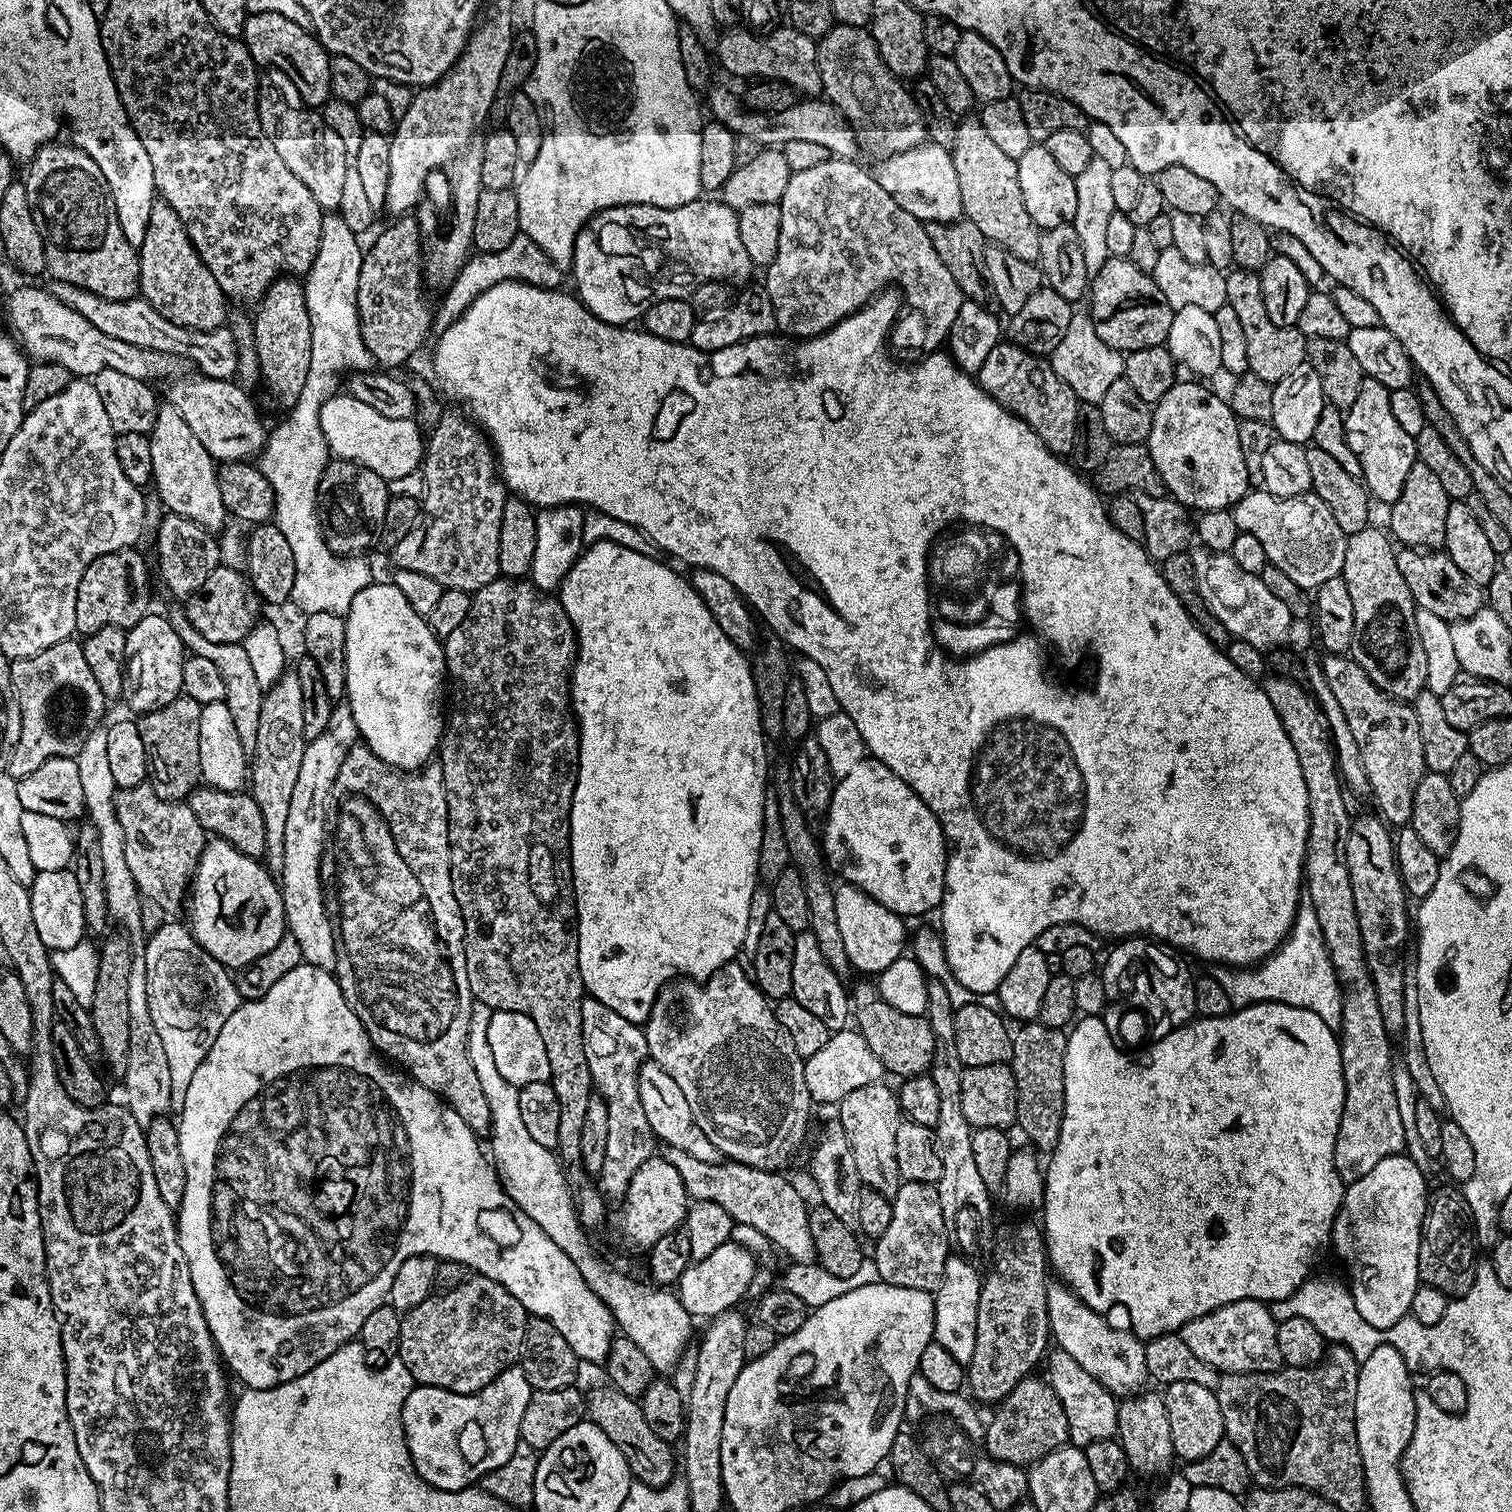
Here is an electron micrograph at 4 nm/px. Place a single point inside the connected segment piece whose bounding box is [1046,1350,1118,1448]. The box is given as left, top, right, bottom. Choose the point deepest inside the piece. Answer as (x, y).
(1090, 1410)

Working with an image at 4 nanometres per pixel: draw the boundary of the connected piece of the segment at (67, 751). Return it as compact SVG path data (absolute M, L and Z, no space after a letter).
M69 638L50 646L50 650L42 650L42 654L27 656L24 660L11 661L12 685L20 703L22 714L22 730L18 742L8 759L7 775L16 781L30 770L38 770L42 762L50 762L50 758L75 758L82 750L83 744L93 731L101 727L100 719L104 716L106 701L98 681L94 679L90 665L86 663L83 643L79 639Z

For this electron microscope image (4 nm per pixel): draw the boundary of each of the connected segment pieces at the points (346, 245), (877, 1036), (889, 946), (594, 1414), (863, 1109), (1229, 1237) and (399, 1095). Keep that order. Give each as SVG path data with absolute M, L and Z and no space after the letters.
M339 214L325 215L322 222L322 238L318 242L318 254L314 258L312 268L306 274L303 281L304 297L310 314L310 330L312 341L310 342L310 374L306 374L306 386L302 386L302 394L298 394L295 404L291 405L288 421L280 424L276 429L271 429L267 437L264 450L258 457L260 473L270 482L274 490L276 506L274 509L274 522L282 534L286 534L286 543L290 545L290 551L294 554L294 590L291 603L297 604L304 614L338 614L347 616L350 610L350 602L354 602L354 594L366 590L374 582L372 568L364 561L360 554L341 556L330 550L330 546L324 540L324 530L320 527L320 516L316 513L316 487L320 481L320 475L330 459L328 443L322 434L320 425L320 407L337 395L342 377L353 372L371 372L374 361L370 350L366 350L366 342L362 342L360 333L360 315L356 305L358 294L358 274L362 270L365 249L360 248L357 233L342 222Z
M860 978L856 985L850 988L850 1004L854 1009L855 1031L866 1038L866 1046L874 1050L878 1062L882 1062L885 1073L892 1072L899 1078L909 1076L922 1076L931 1069L934 1058L934 1030L930 1030L927 1019L924 1016L911 1016L902 1014L902 1010L894 1010L890 1002L880 997L879 987L872 984L868 978Z
M847 882L836 888L834 906L838 910L838 930L842 934L842 943L846 946L846 954L855 971L860 971L860 974L879 974L886 970L886 966L890 966L890 962L905 955L905 917L890 911L886 906L882 906L882 902L870 898L870 894Z
M613 1386L605 1387L587 1393L587 1419L597 1424L606 1434L606 1438L610 1438L610 1442L614 1442L614 1446L622 1450L622 1458L626 1458L628 1468L639 1483L651 1488L665 1488L678 1472L678 1456L677 1453L676 1456L672 1453L673 1445L658 1438L650 1430L640 1409L639 1399L627 1397Z
M881 1082L870 1086L861 1086L851 1094L846 1094L838 1105L838 1119L846 1138L850 1142L850 1150L854 1154L854 1166L858 1166L858 1178L865 1188L878 1190L889 1198L896 1195L901 1186L898 1170L898 1126L902 1119L900 1097L895 1091Z
M1251 1004L1249 1008L1238 1008L1228 1013L1227 1016L1218 1018L1206 1018L1201 1016L1193 1018L1183 1028L1175 1028L1170 1034L1166 1034L1161 1040L1151 1041L1147 1046L1141 1047L1137 1056L1127 1056L1125 1049L1114 1039L1100 1016L1081 1015L1071 1025L1067 1033L1068 1045L1066 1046L1066 1058L1064 1059L1064 1117L1062 1118L1062 1130L1058 1134L1058 1142L1052 1148L1046 1160L1046 1175L1044 1178L1044 1206L1042 1209L1042 1231L1044 1233L1044 1246L1048 1254L1048 1262L1053 1273L1056 1272L1061 1281L1067 1284L1071 1292L1086 1306L1093 1308L1101 1314L1111 1313L1115 1304L1121 1304L1128 1311L1127 1323L1131 1332L1147 1342L1155 1336L1167 1336L1179 1333L1180 1327L1194 1318L1204 1316L1208 1312L1218 1310L1230 1302L1239 1300L1259 1300L1261 1302L1273 1302L1275 1300L1288 1299L1296 1290L1303 1286L1309 1279L1308 1271L1316 1260L1316 1251L1323 1244L1329 1243L1332 1235L1332 1224L1336 1220L1338 1210L1344 1201L1345 1182L1336 1172L1334 1166L1334 1142L1338 1138L1338 1126L1342 1118L1342 1106L1344 1105L1344 1075L1342 1074L1342 1058L1340 1057L1340 1042L1337 1033L1318 1014L1310 1010L1302 1010L1298 1006L1286 1006L1285 1004Z
M302 962L276 985L270 986L262 998L243 1001L234 1010L234 1014L226 1018L226 1026L218 1030L218 1038L214 1038L210 1054L206 1054L202 1066L194 1070L184 1104L178 1110L182 1162L186 1162L186 1194L182 1194L178 1209L178 1235L182 1254L186 1254L186 1262L190 1266L196 1297L227 1371L233 1377L236 1375L244 1388L273 1388L314 1370L318 1362L330 1358L330 1354L338 1351L343 1344L359 1337L362 1322L366 1322L366 1318L370 1318L370 1314L387 1301L390 1282L394 1282L398 1266L402 1266L406 1258L415 1256L435 1256L437 1261L462 1262L473 1273L498 1282L510 1290L518 1302L522 1302L529 1314L543 1316L550 1321L562 1338L570 1342L570 1350L574 1350L577 1361L604 1362L614 1337L612 1311L598 1298L598 1294L594 1294L594 1290L586 1286L578 1266L566 1258L565 1252L541 1226L513 1205L493 1161L486 1155L485 1149L484 1152L480 1149L477 1133L466 1126L451 1104L403 1071L387 1066L392 1067L385 1063L372 1044L358 1014L354 1014L346 1002L335 975L327 968L315 968Z

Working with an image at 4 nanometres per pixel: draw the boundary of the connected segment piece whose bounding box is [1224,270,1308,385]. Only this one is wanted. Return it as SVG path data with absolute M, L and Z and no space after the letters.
M1232 270L1225 275L1226 298L1246 333L1246 358L1248 371L1253 372L1270 385L1278 383L1290 370L1298 370L1298 366L1306 363L1308 341L1297 328L1274 326L1270 322L1270 314L1266 314L1266 302L1262 302L1262 286L1257 273L1243 270Z

